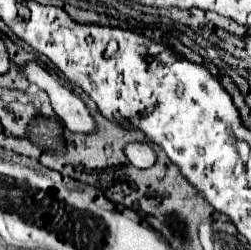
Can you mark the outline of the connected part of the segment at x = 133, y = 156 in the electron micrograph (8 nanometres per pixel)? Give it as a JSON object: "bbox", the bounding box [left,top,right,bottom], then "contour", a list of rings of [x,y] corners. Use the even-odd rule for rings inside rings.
{"bbox":[124,143,156,169],"contour":[[[128,143],[124,147],[124,155],[134,167],[140,167],[140,169],[148,169],[156,163],[156,151],[146,143]]]}

